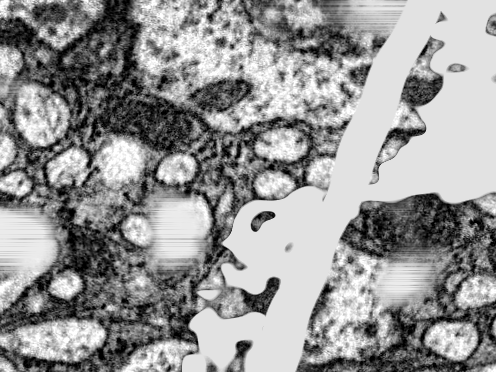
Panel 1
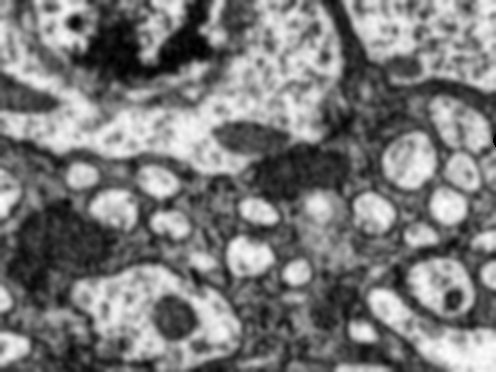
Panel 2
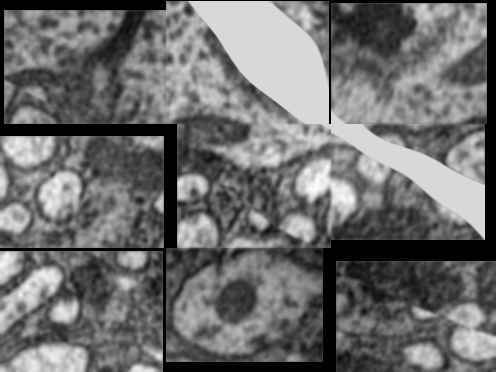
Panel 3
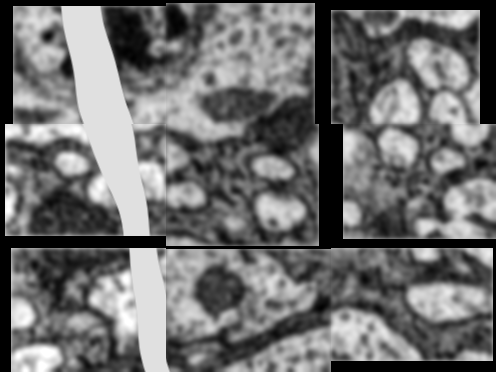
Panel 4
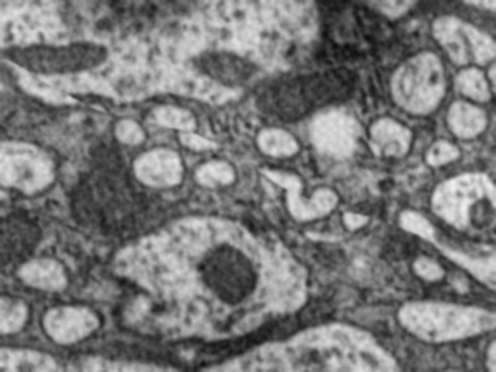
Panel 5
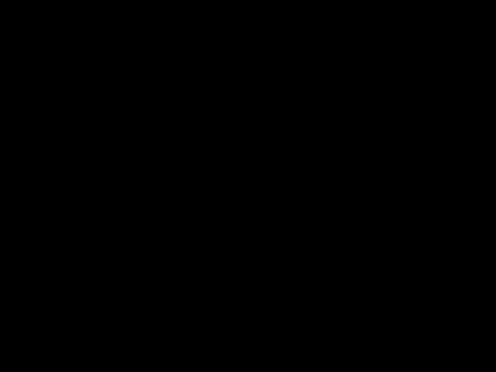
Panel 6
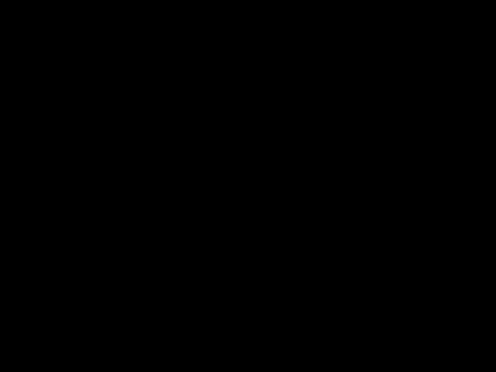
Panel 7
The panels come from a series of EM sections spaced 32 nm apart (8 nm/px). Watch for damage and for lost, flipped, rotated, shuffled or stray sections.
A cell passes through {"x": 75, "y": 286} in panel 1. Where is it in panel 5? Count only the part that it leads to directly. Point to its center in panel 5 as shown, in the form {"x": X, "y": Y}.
{"x": 432, "y": 271}

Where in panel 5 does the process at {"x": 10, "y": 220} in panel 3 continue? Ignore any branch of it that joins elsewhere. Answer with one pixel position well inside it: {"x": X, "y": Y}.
{"x": 443, "y": 152}

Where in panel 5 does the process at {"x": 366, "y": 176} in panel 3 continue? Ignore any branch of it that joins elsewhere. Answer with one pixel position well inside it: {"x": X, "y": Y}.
{"x": 127, "y": 130}

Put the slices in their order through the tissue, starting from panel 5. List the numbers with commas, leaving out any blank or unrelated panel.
5, 1, 4, 2, 3

